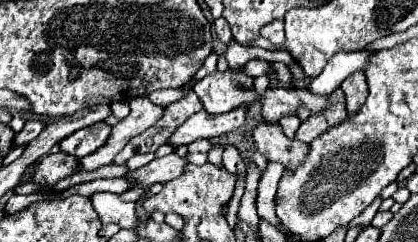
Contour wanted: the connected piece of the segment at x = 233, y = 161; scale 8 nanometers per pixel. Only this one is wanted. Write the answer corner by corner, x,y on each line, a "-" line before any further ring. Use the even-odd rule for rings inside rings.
225,146
223,166
225,166
225,170
229,170
231,174
245,174
245,164
243,164
241,152
239,152
235,146

